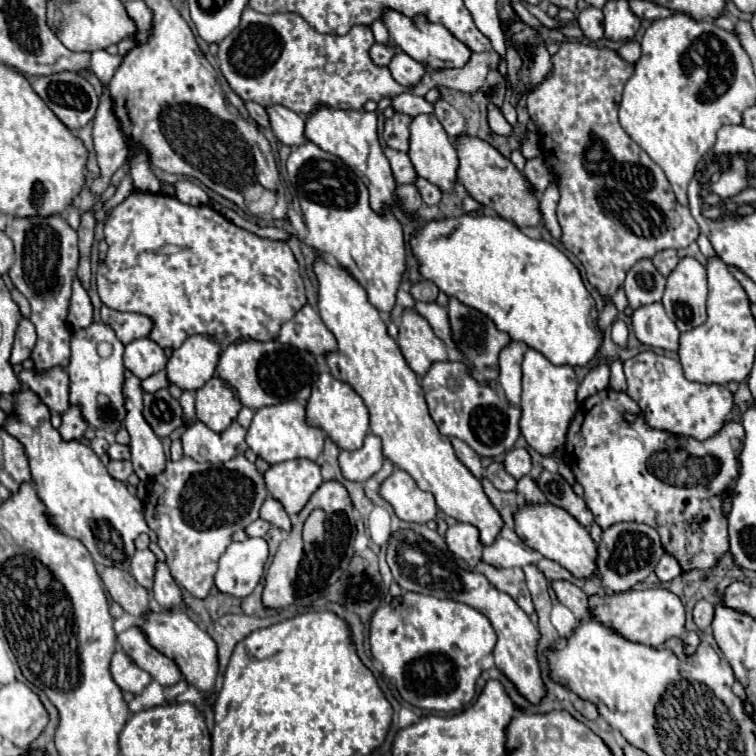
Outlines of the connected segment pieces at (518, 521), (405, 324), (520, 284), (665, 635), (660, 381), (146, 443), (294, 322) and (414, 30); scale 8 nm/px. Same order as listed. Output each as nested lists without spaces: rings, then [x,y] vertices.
[[[524,503],[514,511],[516,535],[534,551],[542,553],[546,559],[560,563],[576,577],[594,577],[596,543],[590,533],[562,507],[552,503]]]
[[[404,309],[400,317],[398,345],[416,375],[424,375],[434,361],[446,361],[446,345],[434,335],[428,321],[414,309]]]
[[[460,215],[460,217],[442,219],[442,221],[428,221],[428,223],[422,227],[422,231],[418,231],[418,233],[410,239],[410,245],[412,245],[412,249],[414,249],[414,255],[420,259],[420,273],[422,273],[422,277],[426,277],[428,281],[436,283],[438,289],[444,291],[448,297],[456,297],[460,303],[464,303],[464,305],[468,305],[468,307],[472,307],[472,309],[476,309],[476,311],[488,315],[488,317],[496,323],[496,327],[498,327],[500,331],[506,331],[514,341],[524,341],[528,347],[540,351],[550,363],[554,363],[554,365],[570,365],[570,367],[578,367],[578,365],[584,367],[584,365],[588,365],[588,363],[596,357],[596,353],[600,351],[602,341],[604,341],[604,333],[602,333],[602,329],[598,327],[598,309],[596,309],[596,303],[594,303],[590,291],[586,289],[586,285],[584,285],[584,281],[582,281],[582,275],[580,275],[580,271],[576,269],[576,265],[574,265],[560,249],[556,249],[552,243],[548,243],[548,241],[544,241],[544,239],[530,239],[530,237],[524,235],[514,223],[510,223],[510,221],[502,219],[502,217],[490,217],[490,215],[478,215],[478,217],[476,217],[476,215]]]
[[[662,587],[614,593],[610,597],[594,595],[590,597],[590,607],[596,613],[596,621],[604,625],[612,625],[620,635],[624,635],[630,641],[646,643],[652,647],[660,647],[670,637],[680,637],[686,623],[686,611],[680,597]]]
[[[652,351],[638,353],[634,359],[624,363],[624,373],[628,379],[626,393],[640,405],[642,413],[646,415],[646,423],[654,429],[696,437],[702,441],[720,431],[724,419],[734,407],[732,393],[726,387],[688,381],[682,365],[666,355],[656,355]]]
[[[126,371],[124,427],[130,433],[130,453],[132,453],[134,473],[140,477],[140,481],[146,481],[164,471],[166,457],[164,457],[160,439],[152,431],[152,427],[148,427],[148,423],[144,423],[142,395],[144,395],[142,381],[136,375],[132,375],[130,371]]]
[[[304,305],[288,323],[280,327],[278,341],[306,349],[312,355],[324,355],[336,351],[336,339],[324,325],[318,311],[312,305]]]
[[[384,9],[382,21],[390,33],[390,39],[404,51],[408,53],[412,59],[428,65],[428,67],[462,67],[466,65],[468,57],[470,57],[470,49],[460,43],[444,25],[436,25],[436,23],[428,23],[428,19],[424,19],[424,15],[416,15],[416,19],[408,19],[406,15],[400,15],[400,11],[392,11],[392,9]]]

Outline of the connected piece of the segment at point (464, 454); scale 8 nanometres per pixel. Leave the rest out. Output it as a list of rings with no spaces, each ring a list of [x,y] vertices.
[[[450,439],[452,441],[452,445],[454,445],[454,451],[456,451],[456,457],[472,471],[472,475],[476,477],[476,479],[482,479],[482,475],[484,475],[484,467],[482,467],[482,463],[480,463],[480,455],[476,455],[476,451],[472,451],[464,441],[460,441],[460,439]]]

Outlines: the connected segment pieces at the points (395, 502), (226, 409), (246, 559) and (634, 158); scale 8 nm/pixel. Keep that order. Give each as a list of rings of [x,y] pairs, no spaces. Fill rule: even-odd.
[[[394,469],[394,473],[382,483],[380,495],[394,507],[394,513],[404,521],[428,523],[438,513],[434,495],[422,491],[416,481],[402,469]]]
[[[218,375],[196,391],[196,415],[216,433],[224,431],[236,419],[240,407],[240,399]]]
[[[246,539],[230,543],[218,561],[216,587],[234,597],[246,597],[258,585],[264,563],[268,559],[268,545],[264,539]]]
[[[564,41],[560,51],[552,55],[554,71],[528,95],[530,119],[538,125],[542,135],[542,155],[552,165],[556,185],[560,189],[558,223],[562,227],[562,245],[572,251],[586,267],[588,281],[606,297],[614,295],[624,283],[626,273],[640,261],[652,259],[664,249],[684,249],[700,235],[696,221],[688,207],[682,207],[664,175],[664,171],[650,159],[650,155],[628,139],[620,127],[618,105],[622,87],[634,73],[634,65],[624,61],[614,49],[590,47],[582,43]]]

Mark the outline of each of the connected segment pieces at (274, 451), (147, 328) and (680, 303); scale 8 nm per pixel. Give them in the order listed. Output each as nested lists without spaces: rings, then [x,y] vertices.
[[[284,401],[278,405],[262,407],[254,413],[252,425],[246,435],[248,447],[262,457],[266,463],[282,463],[288,459],[312,459],[316,461],[324,449],[324,431],[320,427],[312,427],[306,423],[306,405],[300,401]]]
[[[102,305],[100,309],[100,317],[106,325],[110,325],[118,339],[128,345],[134,339],[140,337],[148,337],[152,331],[152,319],[148,319],[146,315],[136,315],[136,313],[122,313],[122,311],[114,311],[106,305]]]
[[[684,257],[670,273],[662,299],[666,315],[680,331],[692,331],[706,321],[706,293],[704,265],[692,257]]]

